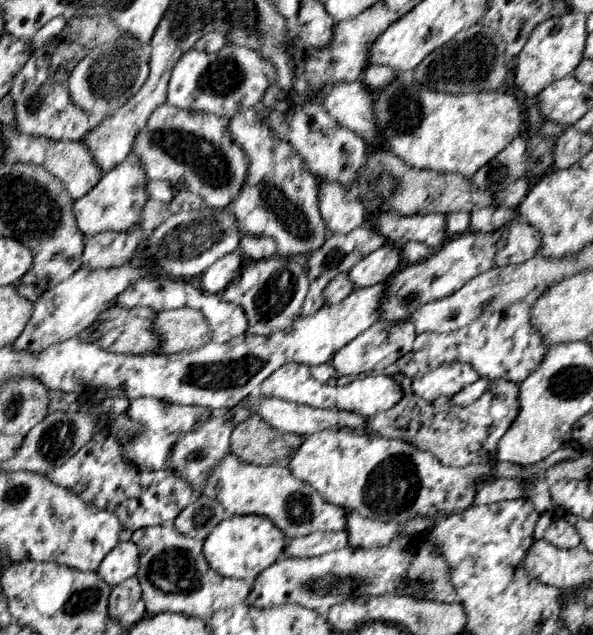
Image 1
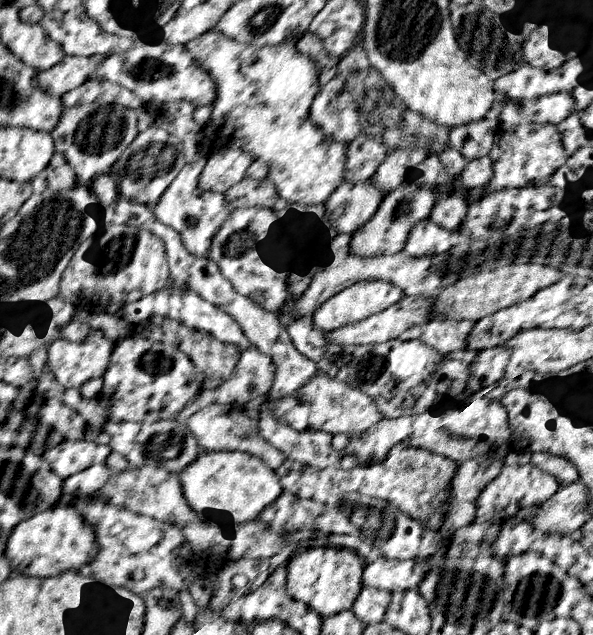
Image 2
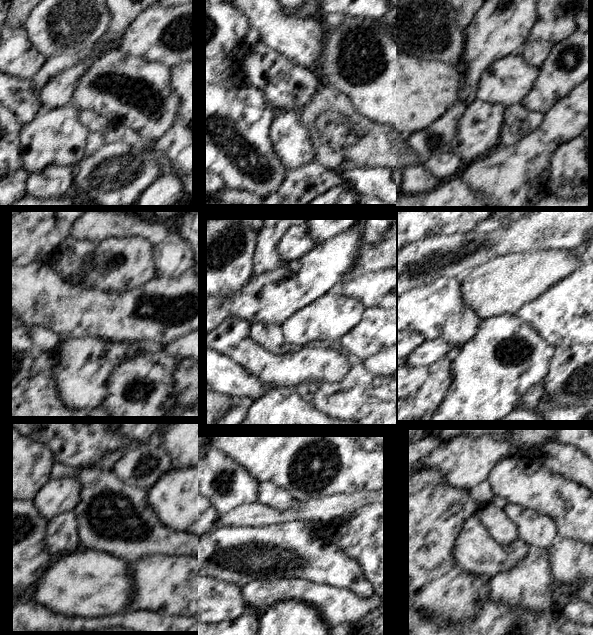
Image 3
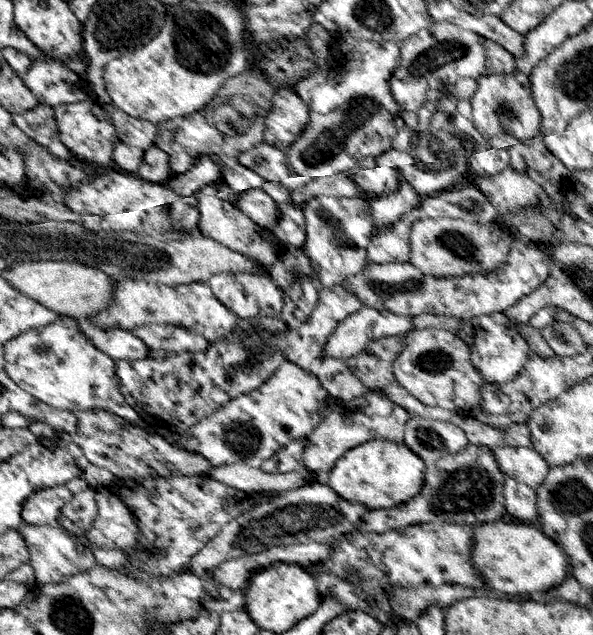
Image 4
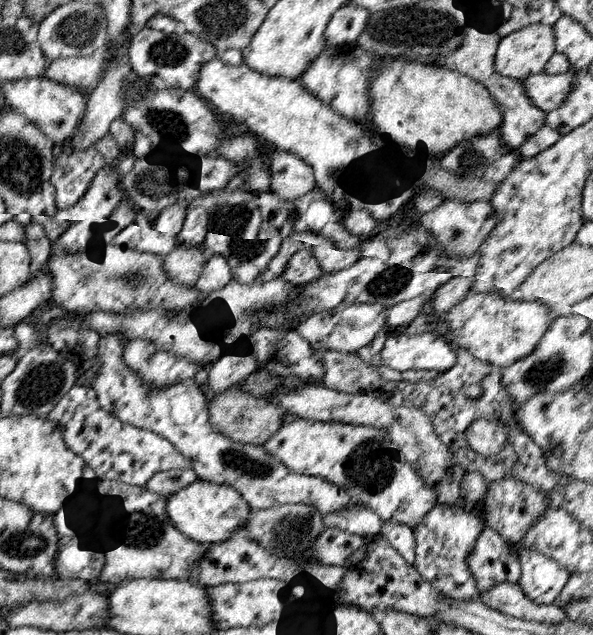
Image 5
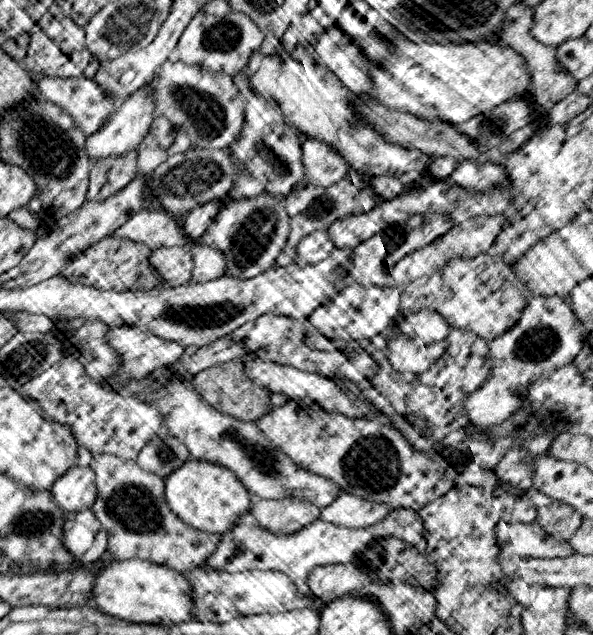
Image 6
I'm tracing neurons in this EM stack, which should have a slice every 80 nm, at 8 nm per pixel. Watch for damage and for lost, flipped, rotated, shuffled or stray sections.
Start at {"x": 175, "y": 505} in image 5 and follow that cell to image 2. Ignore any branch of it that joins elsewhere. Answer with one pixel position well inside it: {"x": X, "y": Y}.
{"x": 232, "y": 489}

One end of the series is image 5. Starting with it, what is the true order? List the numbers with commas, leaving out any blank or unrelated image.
5, 6, 1, 3, 4, 2

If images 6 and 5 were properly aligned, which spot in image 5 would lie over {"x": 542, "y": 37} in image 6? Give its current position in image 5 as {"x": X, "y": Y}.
{"x": 500, "y": 70}

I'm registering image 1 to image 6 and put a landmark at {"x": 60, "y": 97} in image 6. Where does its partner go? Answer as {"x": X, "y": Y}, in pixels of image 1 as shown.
{"x": 48, "y": 162}

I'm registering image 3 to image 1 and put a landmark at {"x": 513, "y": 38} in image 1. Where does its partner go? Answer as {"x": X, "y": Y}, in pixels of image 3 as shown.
{"x": 464, "y": 11}

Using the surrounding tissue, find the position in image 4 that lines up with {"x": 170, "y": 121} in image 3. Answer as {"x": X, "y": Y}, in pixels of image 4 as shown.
{"x": 393, "y": 100}

